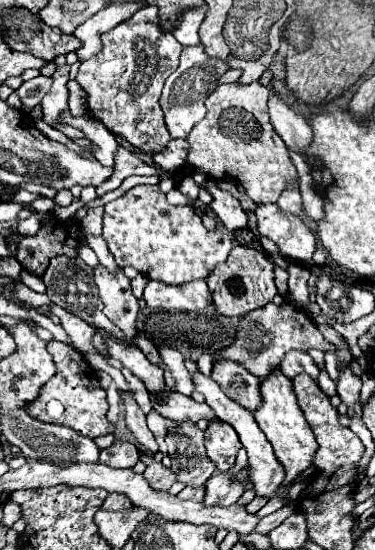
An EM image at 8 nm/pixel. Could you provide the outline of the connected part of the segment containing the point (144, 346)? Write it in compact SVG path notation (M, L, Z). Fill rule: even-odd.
M135 332L135 344L139 346L139 350L149 358L149 362L153 362L153 364L159 364L159 362L163 362L161 360L161 356L159 356L159 352L157 352L157 348L153 346L153 342L143 334L143 332Z

